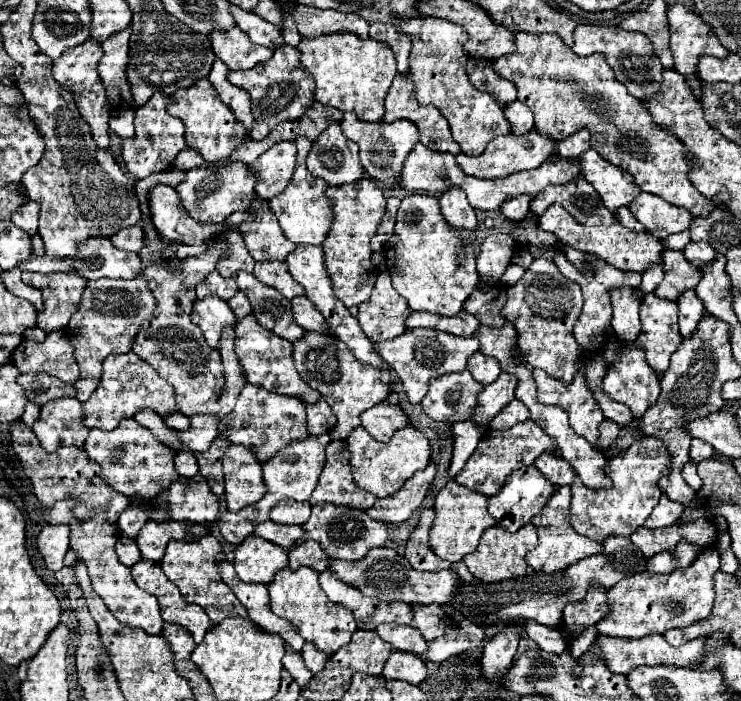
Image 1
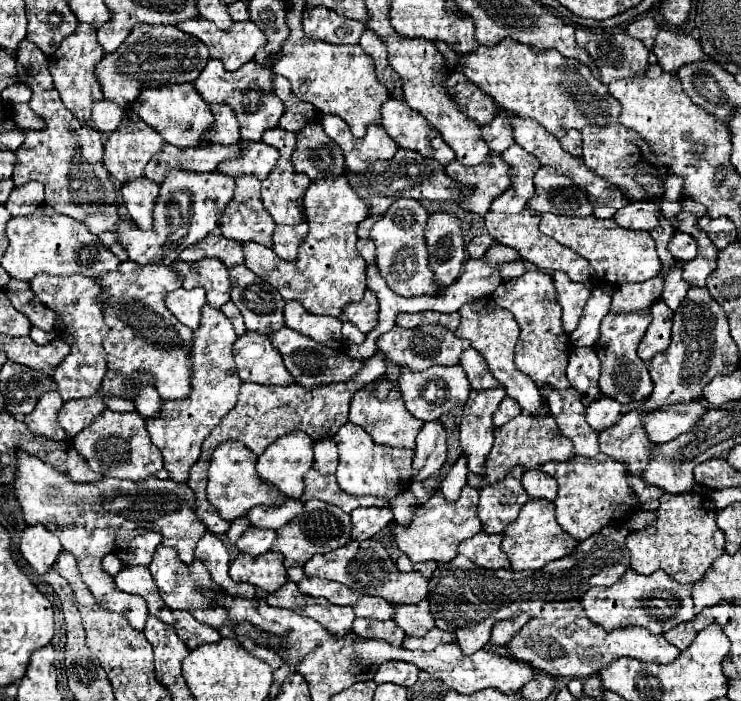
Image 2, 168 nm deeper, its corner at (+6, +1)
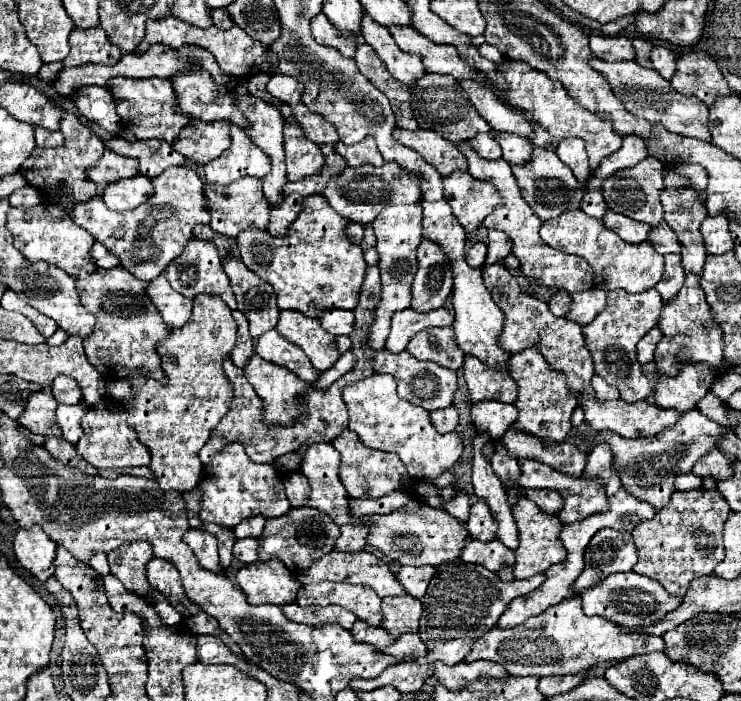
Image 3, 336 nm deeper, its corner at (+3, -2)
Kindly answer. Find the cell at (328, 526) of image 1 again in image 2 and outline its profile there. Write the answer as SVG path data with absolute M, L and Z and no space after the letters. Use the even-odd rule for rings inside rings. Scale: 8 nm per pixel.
M311 499L305 503L305 513L289 521L285 527L277 529L277 541L271 545L271 551L279 551L285 557L285 567L291 565L303 565L307 559L311 559L315 553L329 553L337 547L343 547L349 543L349 533L351 533L351 517L339 507L329 505L319 499Z

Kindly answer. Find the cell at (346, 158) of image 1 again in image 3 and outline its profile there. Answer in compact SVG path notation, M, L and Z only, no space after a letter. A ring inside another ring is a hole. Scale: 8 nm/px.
M286 122L284 126L284 152L288 166L288 180L298 182L312 174L318 174L326 164L324 154L318 144L304 138L306 134L300 130L298 122Z

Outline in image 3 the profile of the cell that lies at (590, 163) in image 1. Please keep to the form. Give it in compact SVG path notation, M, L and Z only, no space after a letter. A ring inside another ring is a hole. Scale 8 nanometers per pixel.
M460 80L460 86L468 94L468 98L474 104L474 108L478 110L478 114L494 130L506 132L506 134L516 134L516 136L522 136L522 138L528 138L528 140L532 138L534 126L532 126L532 122L528 122L524 118L524 114L520 110L508 108L498 96L484 90L484 86L480 86L474 80Z

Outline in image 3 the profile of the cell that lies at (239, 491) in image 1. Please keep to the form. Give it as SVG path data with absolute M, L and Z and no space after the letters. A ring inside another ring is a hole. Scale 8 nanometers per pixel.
M238 442L226 444L212 458L212 462L204 466L200 488L204 490L200 518L206 522L226 526L226 528L234 528L242 518L248 518L248 516L262 514L266 518L274 518L290 510L288 498L284 494L284 482L280 474L274 470L274 466L252 462L244 446Z

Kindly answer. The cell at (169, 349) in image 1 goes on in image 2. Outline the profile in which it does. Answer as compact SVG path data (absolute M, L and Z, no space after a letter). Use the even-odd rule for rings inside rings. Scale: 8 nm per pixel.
M123 261L119 263L119 269L113 273L101 273L95 279L101 287L99 293L99 301L103 301L103 315L105 315L105 323L109 325L107 337L103 339L103 349L105 349L105 361L107 361L107 369L129 375L133 371L139 373L149 373L153 379L153 387L157 389L157 393L163 399L181 399L187 397L191 391L191 369L189 369L189 349L191 349L191 329L185 327L183 323L179 323L175 319L175 315L171 315L171 311L165 307L163 303L163 295L179 289L181 287L181 279L171 271L171 265L143 265L139 267L137 263L131 261Z

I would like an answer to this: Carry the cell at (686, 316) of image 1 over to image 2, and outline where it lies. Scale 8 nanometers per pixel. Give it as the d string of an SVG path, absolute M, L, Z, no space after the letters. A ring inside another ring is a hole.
M675 265L675 267L665 275L665 285L663 285L661 299L675 311L675 309L679 307L679 303L685 299L687 287L689 287L689 283L681 277L681 267Z

